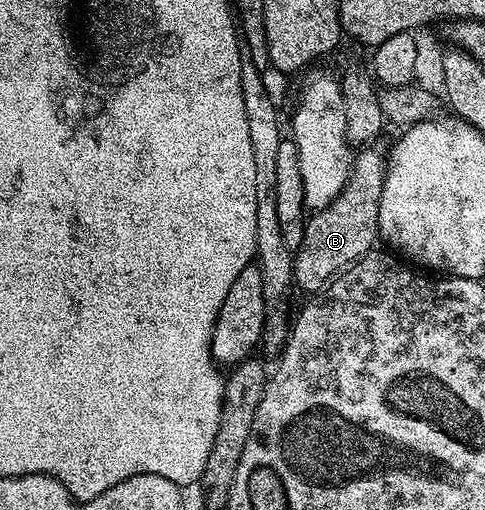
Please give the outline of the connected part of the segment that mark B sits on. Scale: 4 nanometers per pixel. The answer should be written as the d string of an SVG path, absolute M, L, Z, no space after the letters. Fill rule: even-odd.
M375 140L363 145L362 150L353 155L350 175L344 188L328 204L328 208L319 210L309 215L304 232L304 240L294 255L294 286L297 289L307 290L307 295L313 296L322 293L330 285L332 279L347 270L353 262L359 262L366 254L375 249L374 241L379 241L378 217L380 216L380 192L384 188L386 175L386 160L388 157L387 143Z

